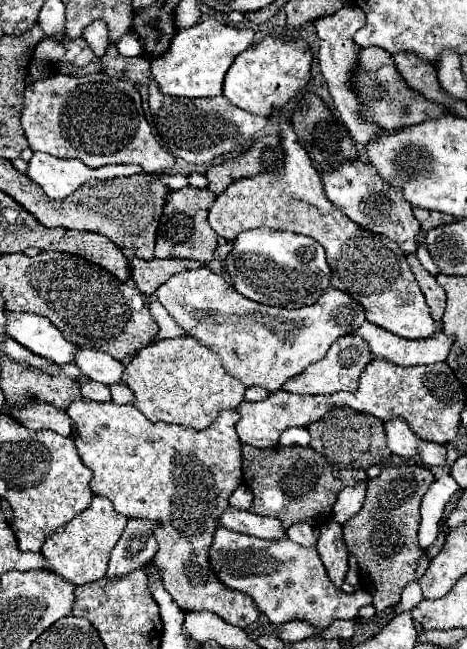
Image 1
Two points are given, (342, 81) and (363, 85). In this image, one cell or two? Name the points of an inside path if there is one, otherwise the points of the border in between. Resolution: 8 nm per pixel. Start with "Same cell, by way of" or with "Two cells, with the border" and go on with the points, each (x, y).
Two cells, with the border (361, 48), (359, 65), (353, 74), (354, 91), (363, 103), (361, 114), (363, 118), (375, 121), (380, 127), (394, 131)

